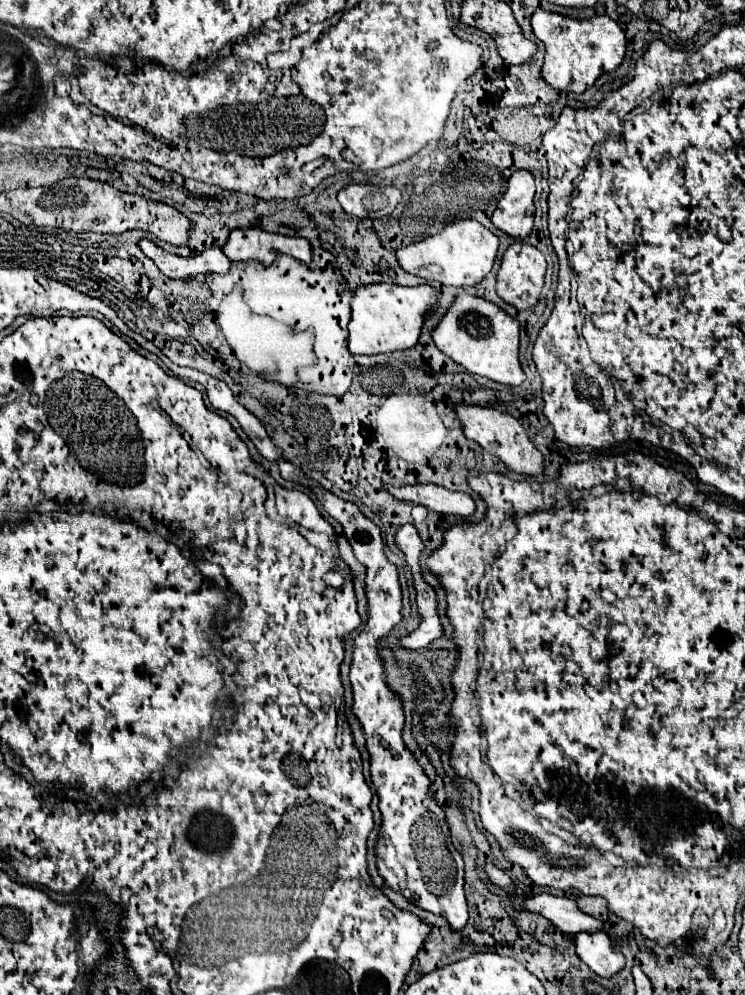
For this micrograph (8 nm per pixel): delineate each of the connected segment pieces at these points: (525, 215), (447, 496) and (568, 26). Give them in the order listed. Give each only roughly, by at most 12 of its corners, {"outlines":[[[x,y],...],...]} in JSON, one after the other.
{"outlines":[[[514,172],[492,224],[516,240],[534,224],[534,176]],[[438,484],[386,486],[404,502],[468,518],[474,500]],[[538,8],[542,80],[586,92],[626,52],[608,16],[574,20]]]}

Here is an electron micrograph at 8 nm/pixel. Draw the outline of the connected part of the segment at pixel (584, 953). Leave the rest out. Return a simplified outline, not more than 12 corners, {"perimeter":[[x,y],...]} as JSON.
{"perimeter":[[604,930],[578,932],[578,958],[598,976],[624,966],[622,952]]}

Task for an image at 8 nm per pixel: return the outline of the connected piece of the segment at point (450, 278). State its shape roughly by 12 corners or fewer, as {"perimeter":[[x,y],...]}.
{"perimeter":[[456,220],[396,250],[406,272],[444,286],[476,286],[498,238]]}

